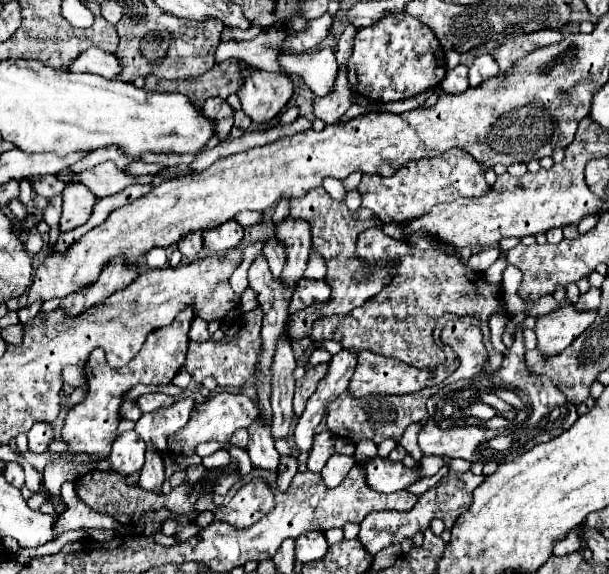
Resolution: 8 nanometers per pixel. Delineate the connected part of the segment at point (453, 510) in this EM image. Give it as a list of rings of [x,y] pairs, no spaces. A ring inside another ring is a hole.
[[[449,471],[433,489],[429,489],[425,495],[419,497],[417,505],[409,513],[397,513],[397,511],[369,513],[369,517],[365,517],[365,521],[361,521],[361,531],[359,531],[357,539],[361,539],[361,545],[365,545],[365,549],[369,549],[371,555],[375,555],[395,541],[401,543],[407,537],[413,539],[415,533],[427,529],[431,519],[435,519],[435,517],[445,523],[445,529],[451,529],[455,519],[469,509],[471,493],[475,487],[479,487],[483,483],[483,479],[485,479],[485,475],[473,475],[471,471],[465,471],[465,473]]]

